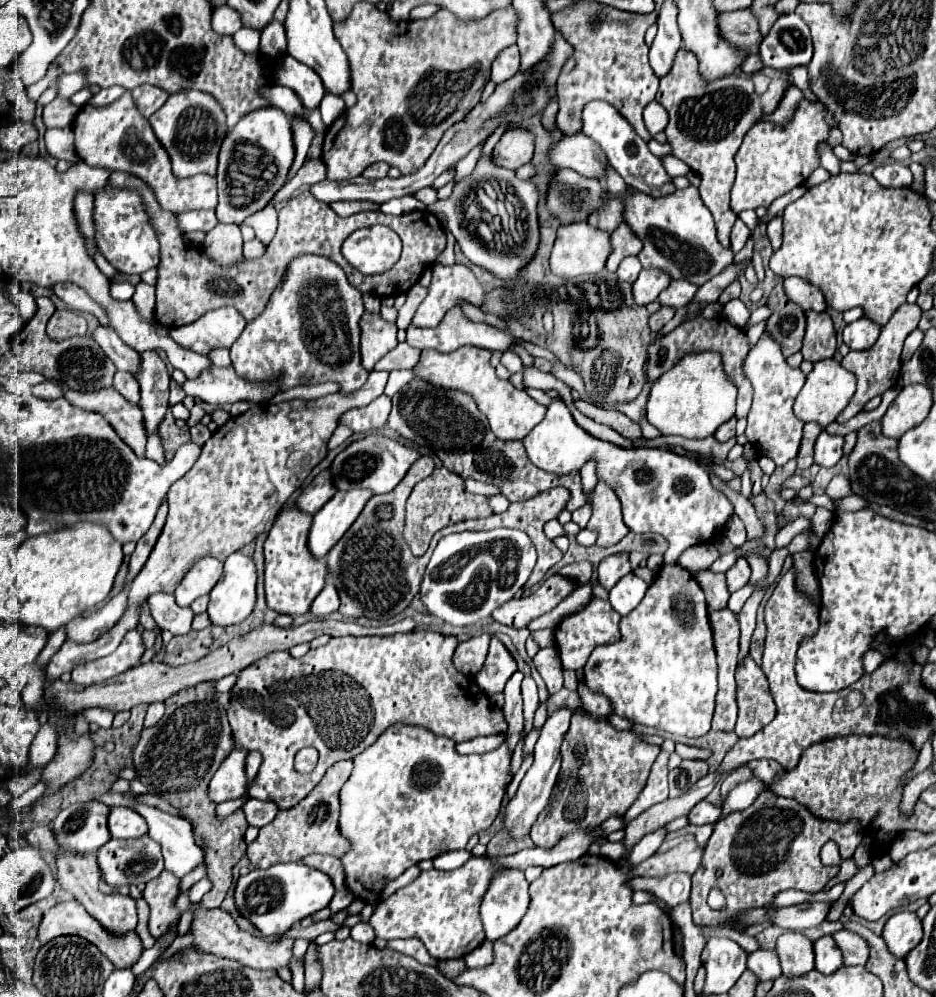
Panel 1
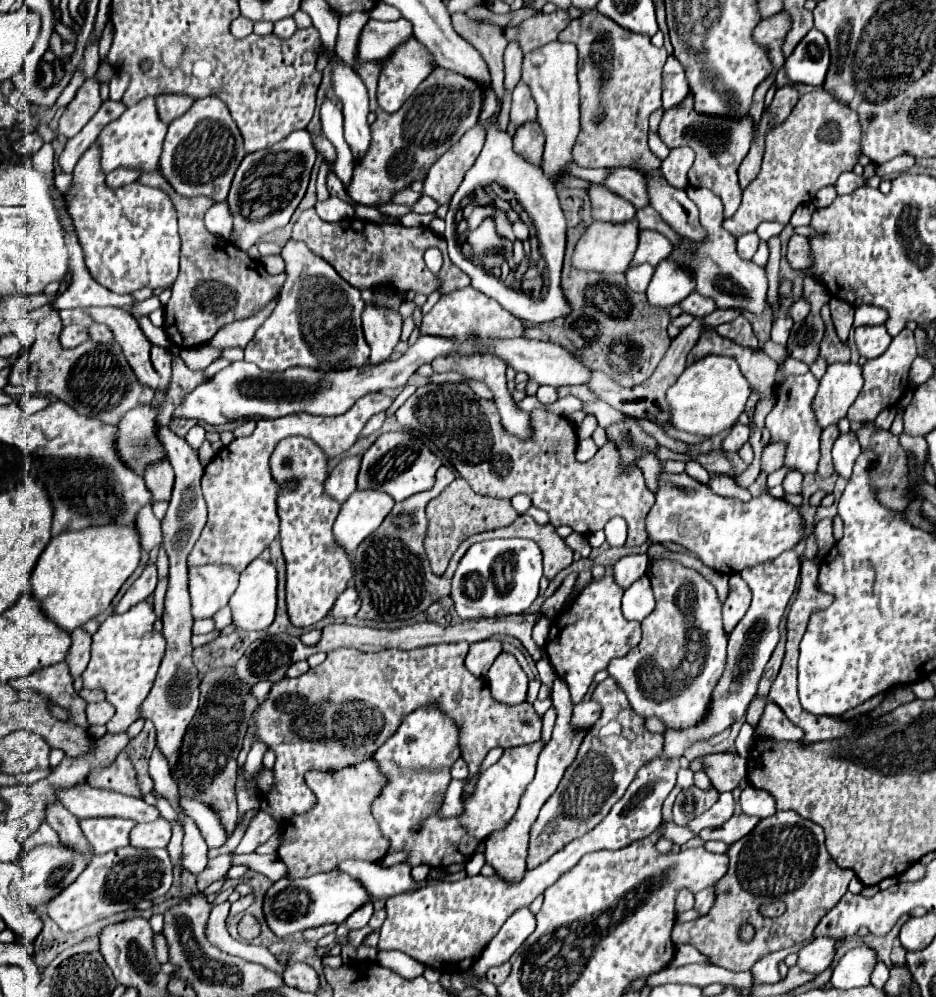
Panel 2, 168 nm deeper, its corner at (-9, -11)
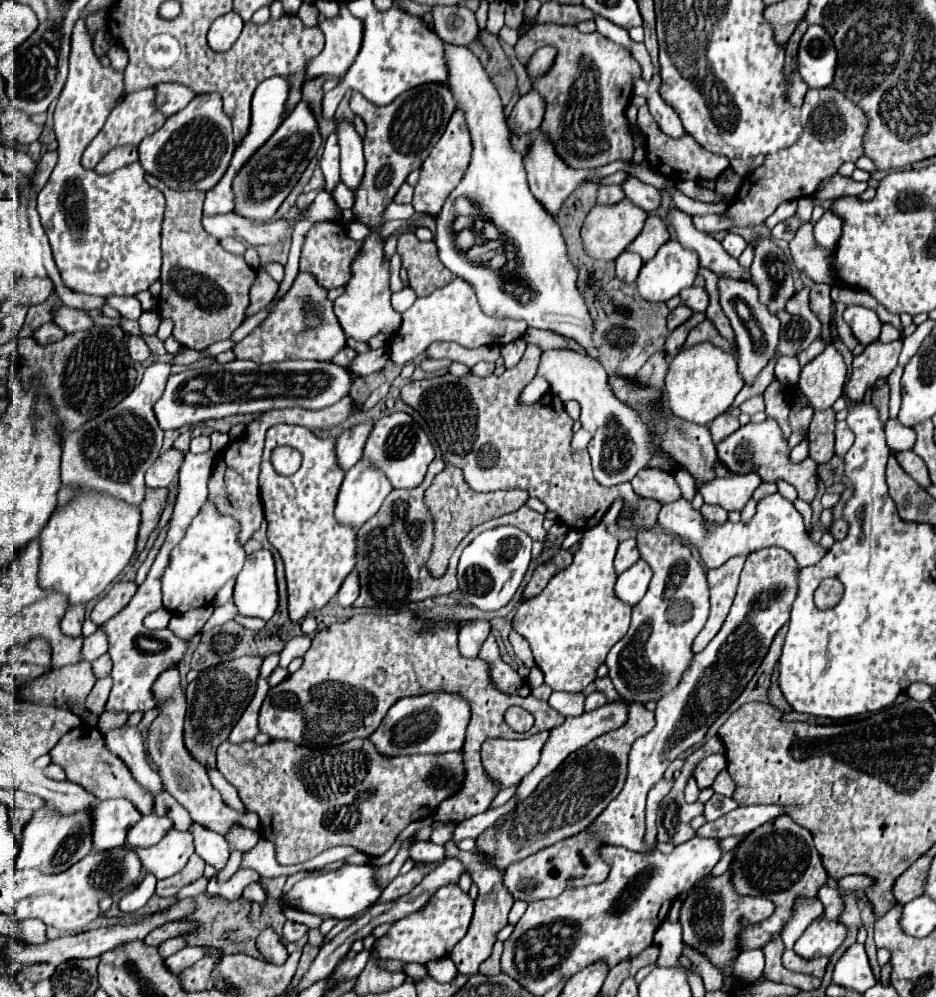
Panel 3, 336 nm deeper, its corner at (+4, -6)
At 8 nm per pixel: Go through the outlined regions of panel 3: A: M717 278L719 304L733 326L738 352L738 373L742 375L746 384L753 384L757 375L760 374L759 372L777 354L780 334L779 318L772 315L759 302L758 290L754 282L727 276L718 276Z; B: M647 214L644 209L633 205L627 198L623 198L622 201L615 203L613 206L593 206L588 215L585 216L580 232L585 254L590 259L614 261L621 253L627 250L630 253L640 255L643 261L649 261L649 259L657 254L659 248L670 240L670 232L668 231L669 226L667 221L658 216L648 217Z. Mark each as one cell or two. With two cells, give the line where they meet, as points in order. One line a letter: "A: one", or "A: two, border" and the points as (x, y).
A: one
B: two, border (648, 217), (640, 231), (626, 246), (626, 249)

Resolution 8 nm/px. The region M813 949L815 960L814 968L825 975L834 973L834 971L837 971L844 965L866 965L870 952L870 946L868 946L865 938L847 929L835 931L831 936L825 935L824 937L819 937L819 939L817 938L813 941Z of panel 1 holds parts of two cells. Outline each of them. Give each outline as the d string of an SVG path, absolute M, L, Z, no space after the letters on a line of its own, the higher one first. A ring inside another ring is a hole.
M847 929L835 931L830 937L833 937L835 944L838 945L844 965L866 965L870 946L868 946L865 938Z
M825 935L813 941L814 968L827 975L844 966L842 954L833 937Z

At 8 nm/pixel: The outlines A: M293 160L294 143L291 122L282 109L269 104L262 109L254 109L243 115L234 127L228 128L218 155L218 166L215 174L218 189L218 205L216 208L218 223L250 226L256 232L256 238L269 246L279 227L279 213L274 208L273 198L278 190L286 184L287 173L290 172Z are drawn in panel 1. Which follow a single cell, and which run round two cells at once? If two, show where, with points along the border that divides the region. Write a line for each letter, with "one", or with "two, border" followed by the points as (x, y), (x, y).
A: two, border (272, 203), (266, 204), (247, 216), (240, 223)

